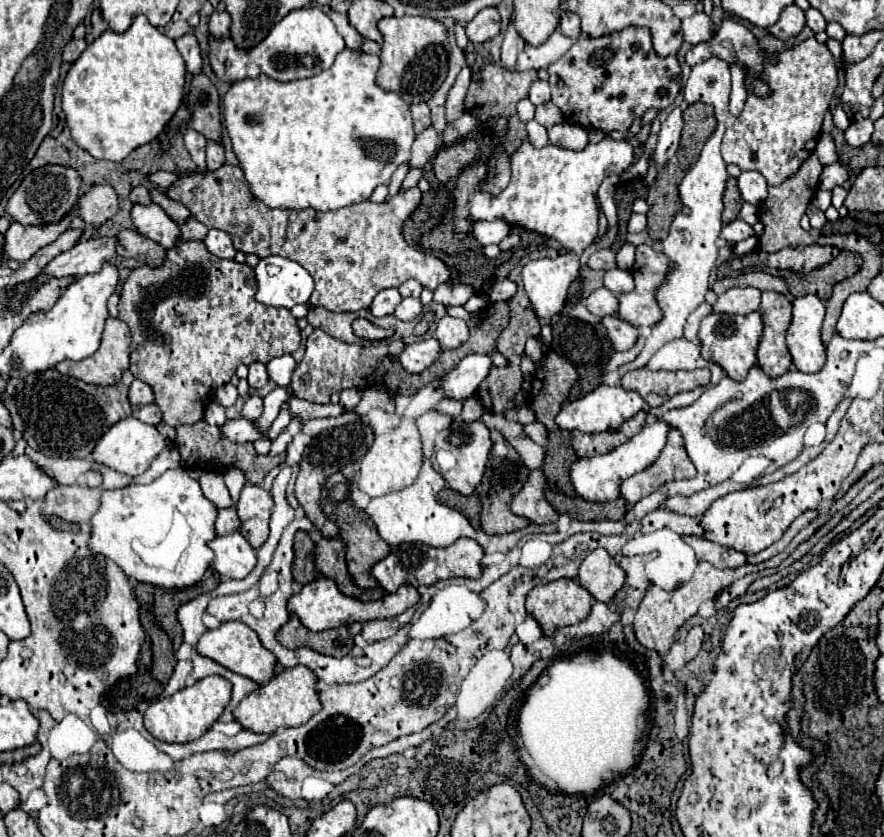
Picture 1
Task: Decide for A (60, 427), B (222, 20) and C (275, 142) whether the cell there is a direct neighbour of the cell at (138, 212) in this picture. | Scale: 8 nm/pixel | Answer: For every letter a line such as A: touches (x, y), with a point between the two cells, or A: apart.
A: apart
B: apart
C: apart

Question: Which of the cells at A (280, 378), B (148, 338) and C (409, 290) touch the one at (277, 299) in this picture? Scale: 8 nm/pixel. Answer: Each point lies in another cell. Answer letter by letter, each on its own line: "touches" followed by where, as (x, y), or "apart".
A: apart
B: touches (262, 302)
C: apart

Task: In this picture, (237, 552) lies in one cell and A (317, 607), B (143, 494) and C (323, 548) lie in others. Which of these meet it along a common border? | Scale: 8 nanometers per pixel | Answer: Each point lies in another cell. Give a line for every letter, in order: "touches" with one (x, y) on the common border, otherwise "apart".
A: apart
B: touches (212, 550)
C: apart

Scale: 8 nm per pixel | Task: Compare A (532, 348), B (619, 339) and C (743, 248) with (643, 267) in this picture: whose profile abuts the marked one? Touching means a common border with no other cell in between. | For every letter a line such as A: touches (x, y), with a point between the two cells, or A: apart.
A: apart
B: touches (626, 321)
C: apart

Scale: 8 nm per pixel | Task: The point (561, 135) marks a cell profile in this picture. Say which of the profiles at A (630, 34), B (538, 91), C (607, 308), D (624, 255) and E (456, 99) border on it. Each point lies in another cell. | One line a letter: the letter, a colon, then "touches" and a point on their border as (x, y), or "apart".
A: touches (577, 124)
B: apart
C: apart
D: apart
E: apart

